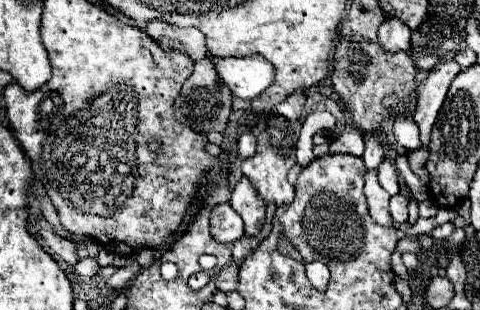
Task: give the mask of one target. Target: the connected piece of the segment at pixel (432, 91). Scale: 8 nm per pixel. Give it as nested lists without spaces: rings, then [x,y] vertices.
[[[444,60],[418,86],[418,106],[414,112],[414,122],[420,130],[422,148],[430,148],[432,126],[436,124],[438,112],[446,100],[446,92],[460,70],[462,68],[454,60]]]

